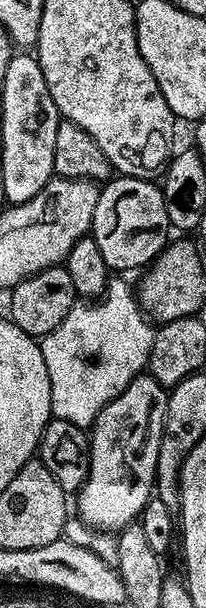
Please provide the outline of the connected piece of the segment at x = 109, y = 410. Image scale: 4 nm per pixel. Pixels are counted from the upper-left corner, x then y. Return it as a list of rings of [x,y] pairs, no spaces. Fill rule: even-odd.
[[[144,371],[131,380],[129,387],[125,387],[125,391],[117,395],[117,399],[113,399],[99,412],[97,419],[89,427],[91,462],[87,479],[77,494],[77,517],[92,529],[121,531],[138,518],[147,500],[153,496],[157,451],[161,447],[167,395],[168,390],[161,383],[157,383],[157,379],[153,379],[150,373]]]

